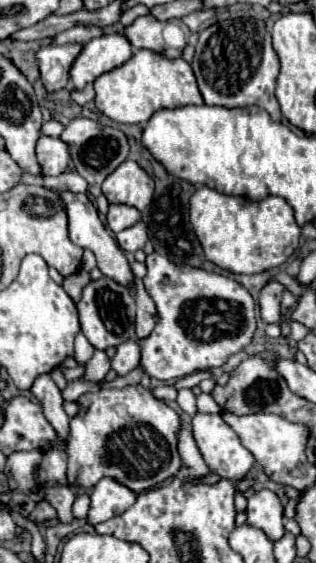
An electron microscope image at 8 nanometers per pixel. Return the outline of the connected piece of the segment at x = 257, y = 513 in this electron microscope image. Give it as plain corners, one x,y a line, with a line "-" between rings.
259,490
249,498
247,524
265,532
269,540
279,540
285,534
283,528
283,504
271,490

